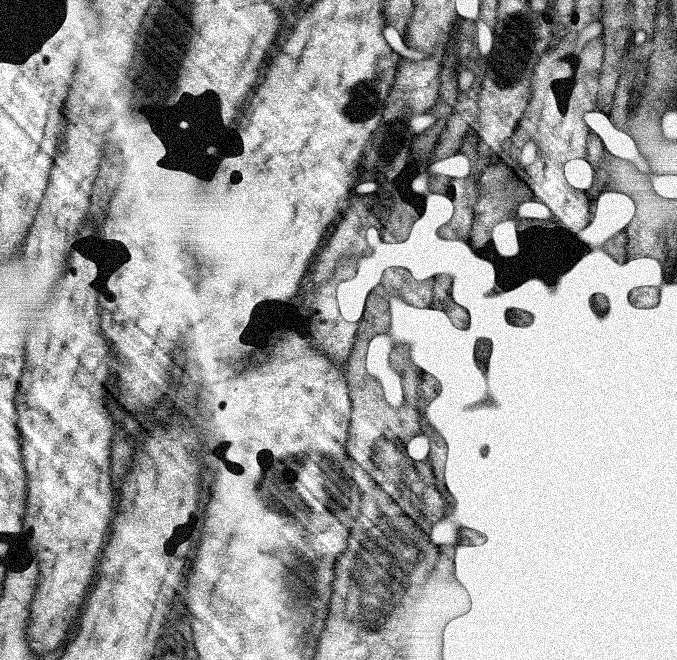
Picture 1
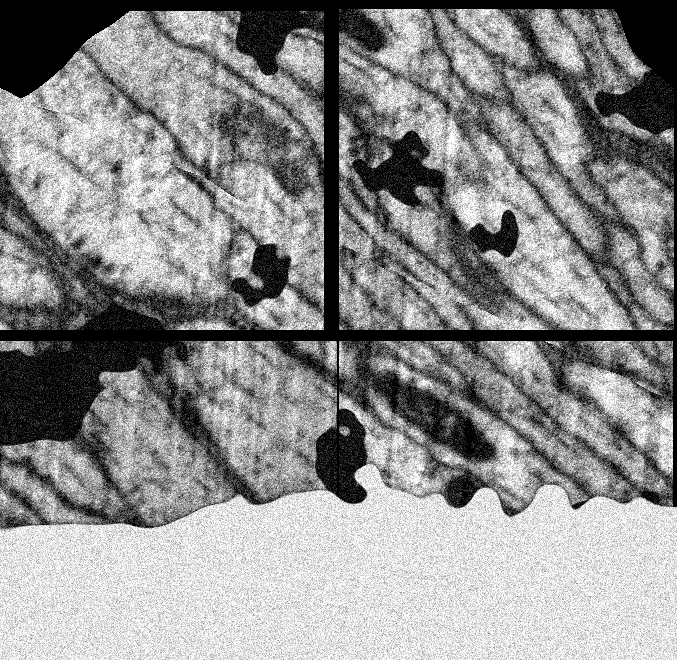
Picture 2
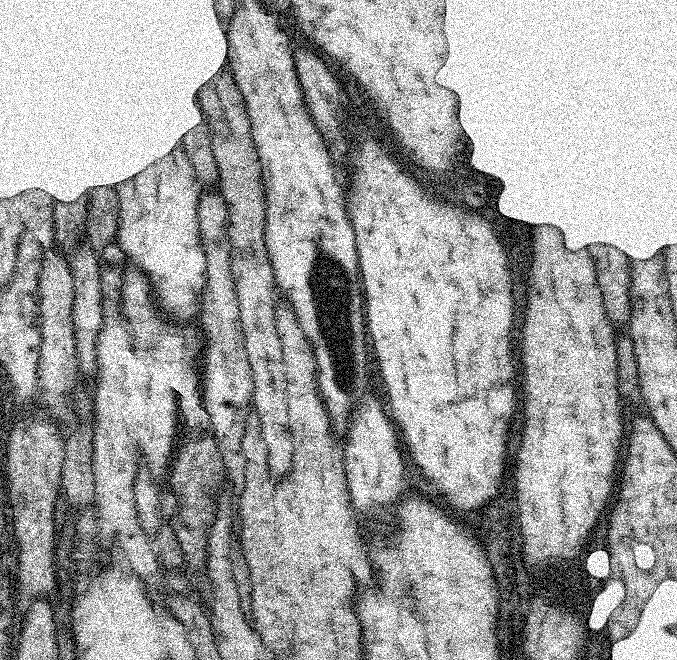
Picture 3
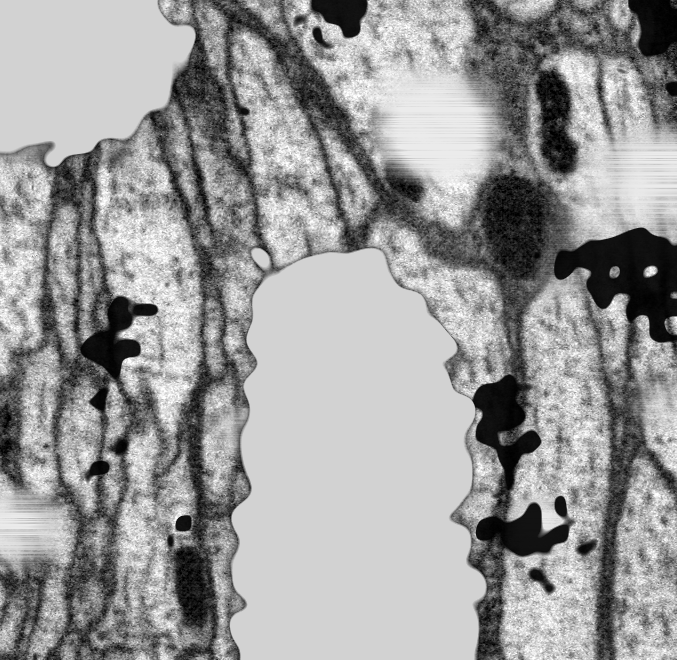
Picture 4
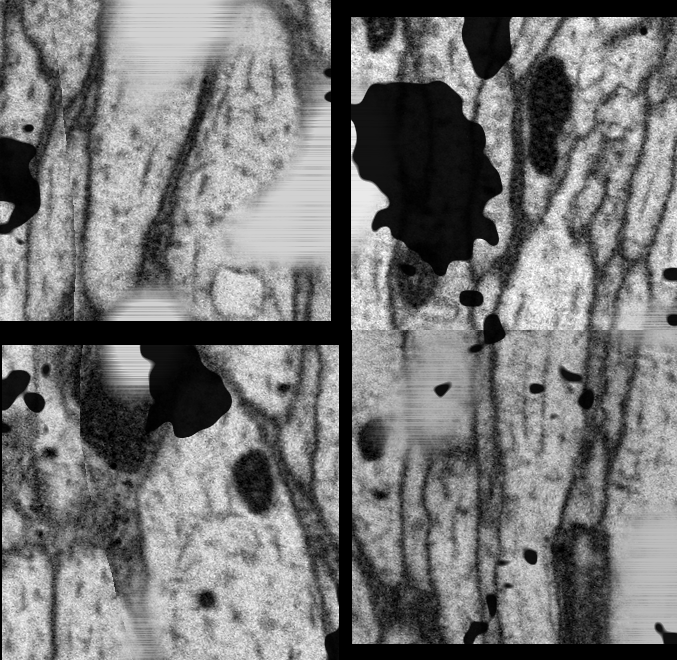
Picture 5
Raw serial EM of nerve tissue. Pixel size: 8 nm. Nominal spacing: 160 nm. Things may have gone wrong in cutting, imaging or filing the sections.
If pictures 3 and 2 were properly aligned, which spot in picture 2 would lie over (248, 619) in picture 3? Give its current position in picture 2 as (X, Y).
(221, 55)

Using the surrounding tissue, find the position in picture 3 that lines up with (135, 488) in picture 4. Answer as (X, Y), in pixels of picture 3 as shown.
(121, 473)

